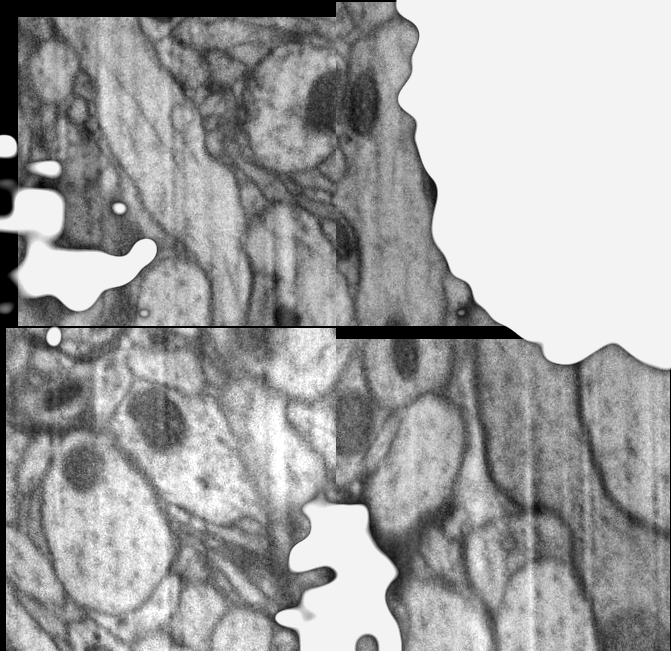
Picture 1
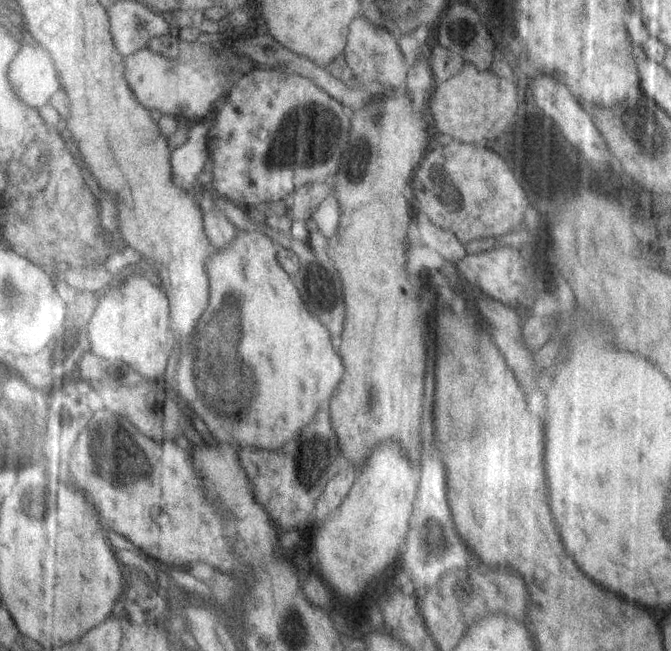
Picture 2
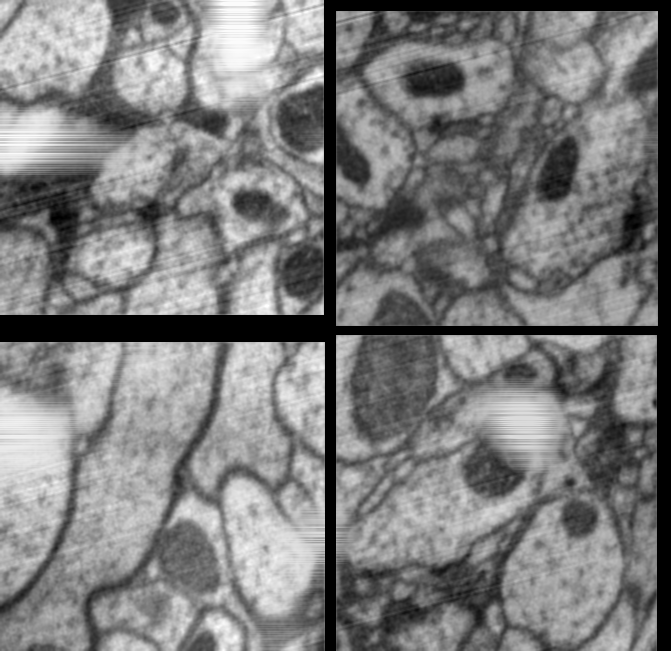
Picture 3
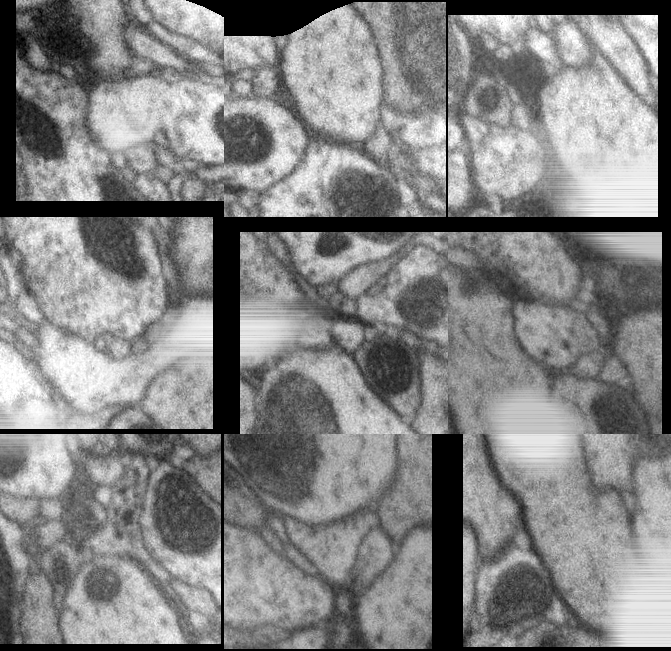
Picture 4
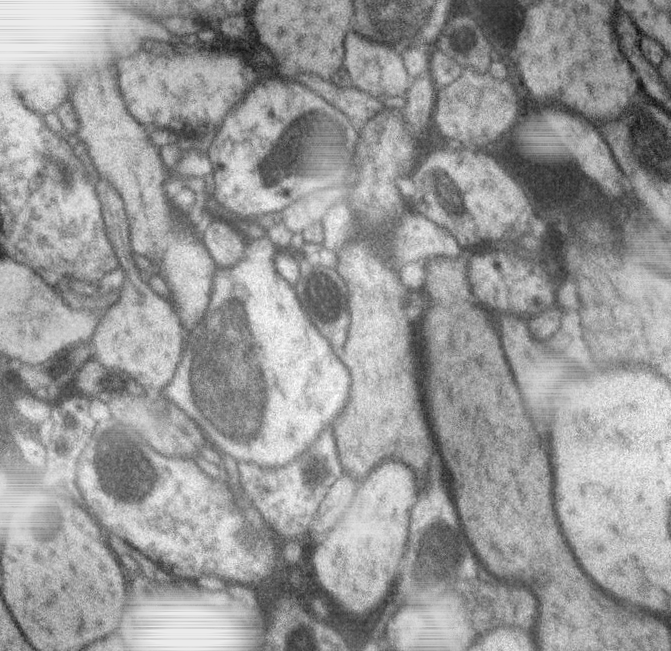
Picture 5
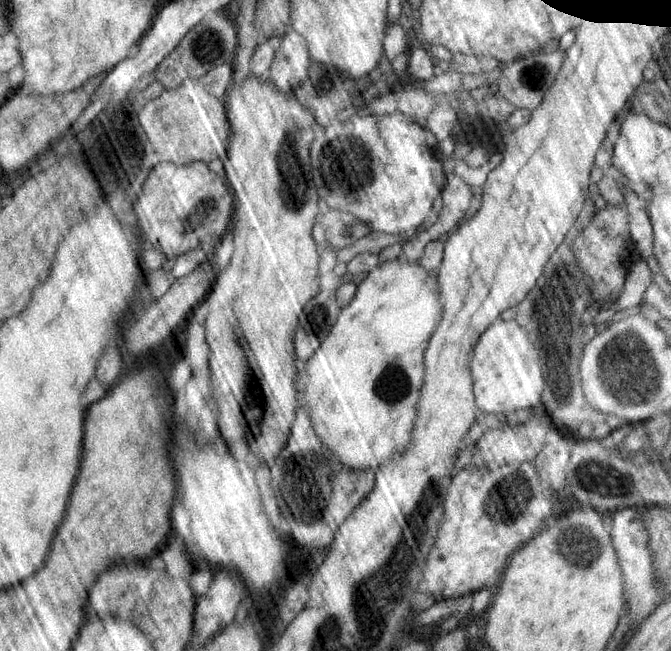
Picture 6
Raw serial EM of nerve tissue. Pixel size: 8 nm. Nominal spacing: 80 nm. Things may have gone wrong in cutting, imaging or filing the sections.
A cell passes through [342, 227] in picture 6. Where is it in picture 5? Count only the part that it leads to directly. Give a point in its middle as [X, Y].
[297, 216]

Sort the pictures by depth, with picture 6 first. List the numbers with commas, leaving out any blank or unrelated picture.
6, 1, 2, 5, 3, 4

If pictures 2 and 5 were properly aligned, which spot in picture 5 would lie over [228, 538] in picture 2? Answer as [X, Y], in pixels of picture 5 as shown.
[232, 544]

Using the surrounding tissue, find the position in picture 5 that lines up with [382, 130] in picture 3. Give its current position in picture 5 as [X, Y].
[247, 139]

